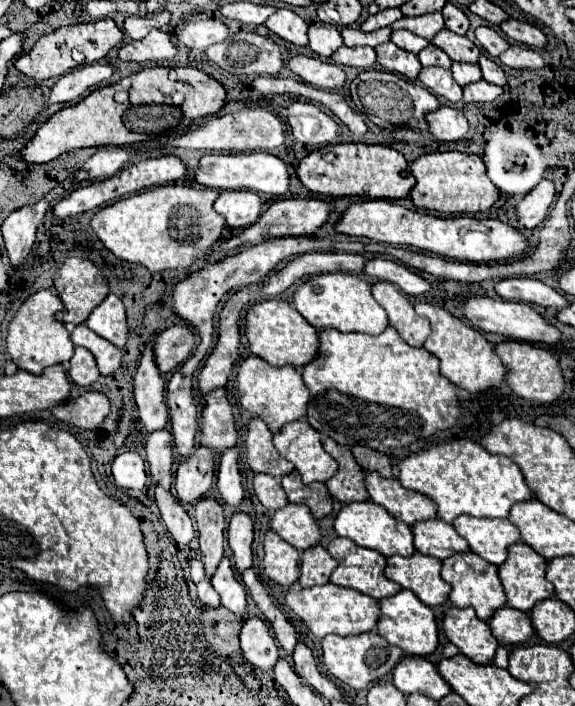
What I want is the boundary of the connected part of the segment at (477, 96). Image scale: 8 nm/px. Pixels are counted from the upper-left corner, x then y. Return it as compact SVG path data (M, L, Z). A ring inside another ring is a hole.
M483 79L463 87L463 99L467 103L471 103L471 101L475 101L475 103L479 103L479 101L495 101L501 93L503 93L503 87L491 85L491 83L483 81Z

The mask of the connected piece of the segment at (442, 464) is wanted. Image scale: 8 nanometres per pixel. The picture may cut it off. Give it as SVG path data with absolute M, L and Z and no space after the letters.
M467 439L439 443L405 457L399 463L399 481L407 489L429 495L439 505L439 519L445 523L453 523L459 515L507 517L515 503L535 499L535 493L527 487L525 477L513 459L491 455L485 447Z

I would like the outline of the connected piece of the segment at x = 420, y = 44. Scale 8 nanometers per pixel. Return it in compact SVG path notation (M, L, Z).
M393 31L393 33L391 33L391 41L393 41L397 47L401 47L401 49L405 49L405 51L411 51L411 53L419 53L421 49L425 49L425 47L429 45L427 39L415 35L415 33L411 33L411 31Z

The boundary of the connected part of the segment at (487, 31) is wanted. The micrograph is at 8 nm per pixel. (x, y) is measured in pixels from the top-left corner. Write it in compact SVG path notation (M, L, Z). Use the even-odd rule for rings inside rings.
M477 27L477 29L475 29L475 37L477 37L477 41L483 45L483 49L485 49L491 57L497 57L497 55L501 55L505 49L511 47L511 45L507 43L507 39L501 37L497 31L493 31L491 27Z

